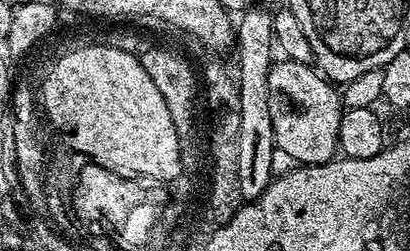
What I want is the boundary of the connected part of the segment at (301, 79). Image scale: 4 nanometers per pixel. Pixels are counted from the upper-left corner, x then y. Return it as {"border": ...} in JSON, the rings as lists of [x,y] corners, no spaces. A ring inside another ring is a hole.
{"border":[[[275,62],[270,68],[268,89],[270,90],[270,120],[274,130],[276,147],[293,157],[298,165],[317,165],[331,162],[338,148],[338,134],[344,104],[338,100],[335,84],[323,77],[311,64]]]}

